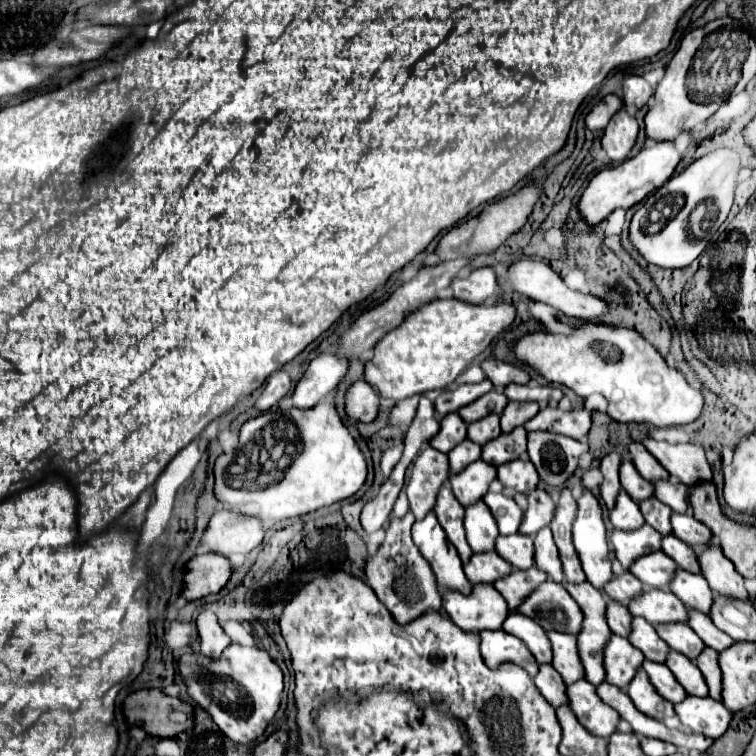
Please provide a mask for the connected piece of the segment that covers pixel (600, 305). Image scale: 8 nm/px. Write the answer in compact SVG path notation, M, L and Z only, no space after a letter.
M518 260L514 262L510 268L506 268L502 274L500 274L500 292L504 290L512 290L512 292L518 292L530 300L540 300L540 302L546 302L550 304L552 308L568 314L568 316L574 316L574 318L582 318L582 320L596 320L600 314L604 314L608 308L606 308L606 302L596 298L596 296L590 296L590 294L582 294L582 292L576 292L576 290L570 290L562 278L542 260Z

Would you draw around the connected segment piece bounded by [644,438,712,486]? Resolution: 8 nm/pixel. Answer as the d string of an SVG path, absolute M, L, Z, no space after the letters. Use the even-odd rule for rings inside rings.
M654 438L644 440L644 446L670 472L670 476L676 476L686 486L712 480L712 468L706 462L702 446L670 444L664 440L654 440Z

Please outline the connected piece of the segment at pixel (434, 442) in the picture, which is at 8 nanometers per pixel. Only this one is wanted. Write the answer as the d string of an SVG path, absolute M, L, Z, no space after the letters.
M448 414L440 422L440 432L430 440L430 446L440 452L450 452L454 446L458 446L466 438L466 422L456 414Z

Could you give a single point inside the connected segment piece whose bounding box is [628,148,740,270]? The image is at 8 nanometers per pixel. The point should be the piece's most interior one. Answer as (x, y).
(667, 231)

